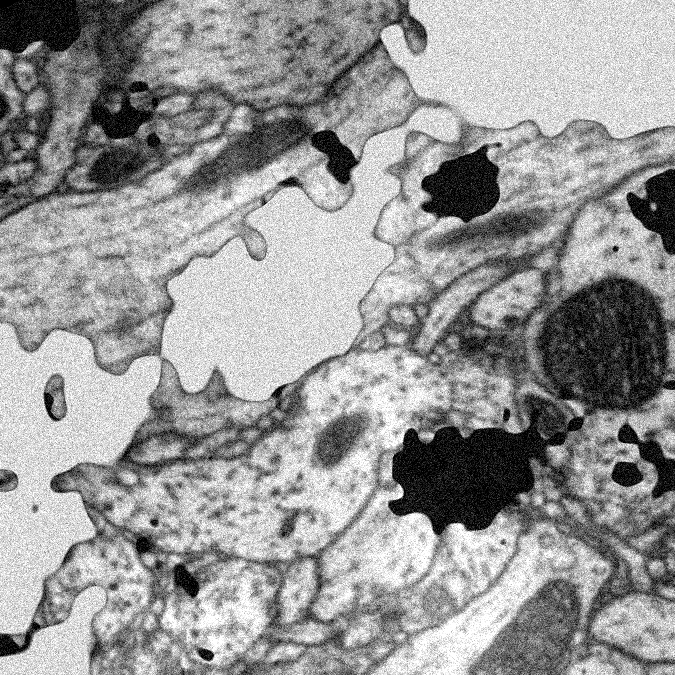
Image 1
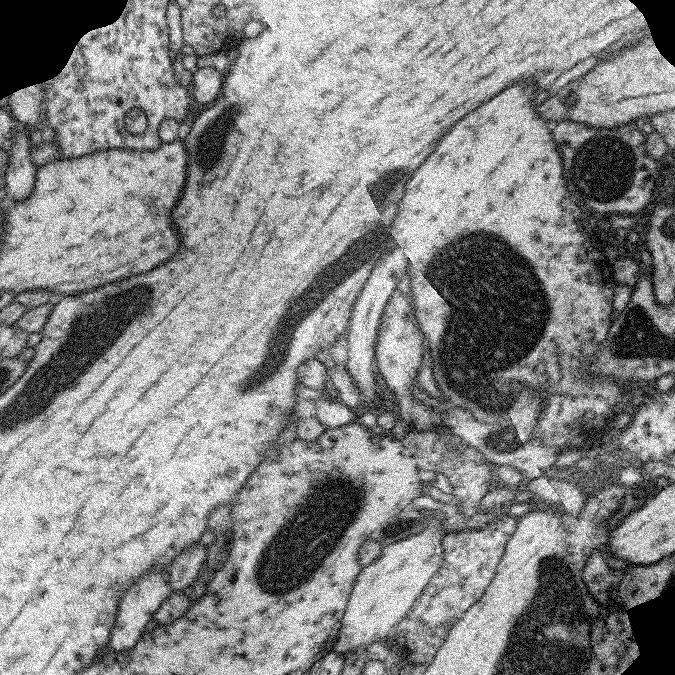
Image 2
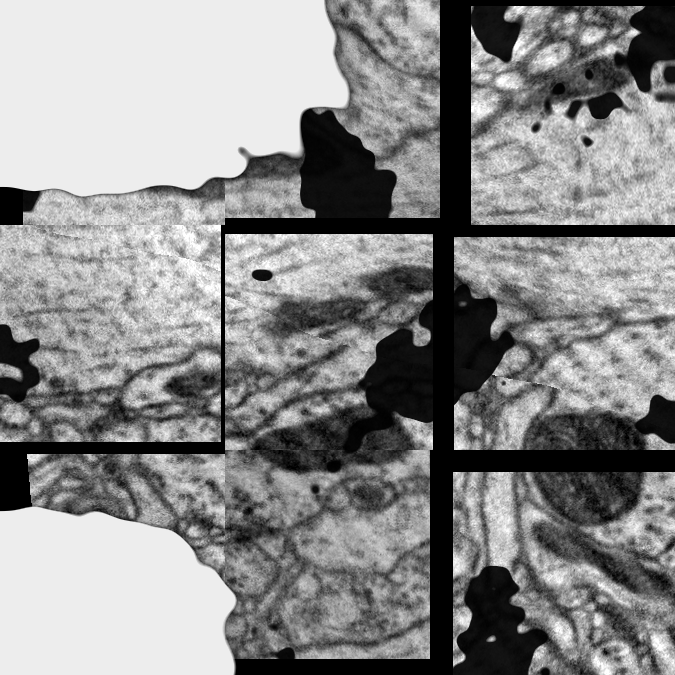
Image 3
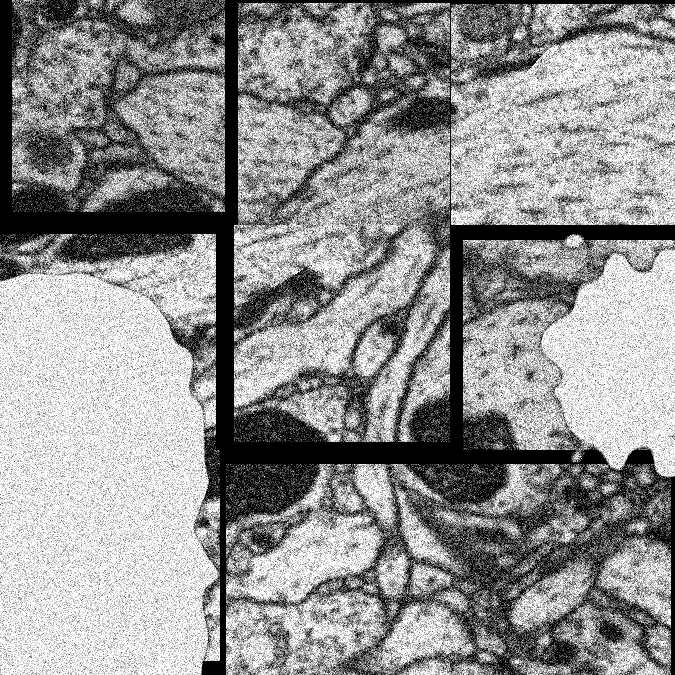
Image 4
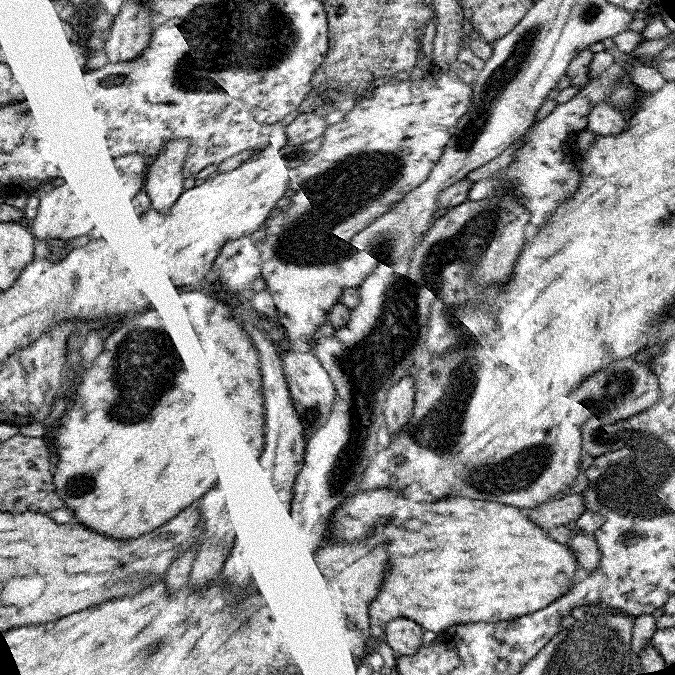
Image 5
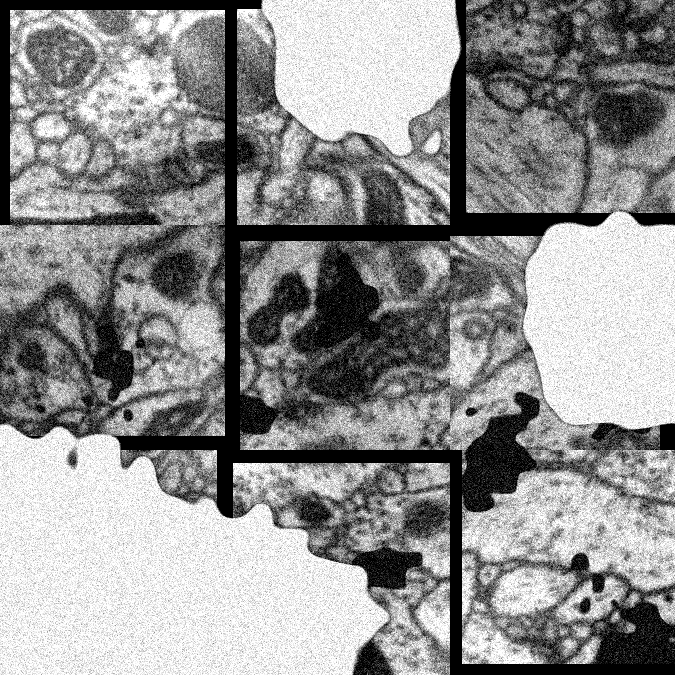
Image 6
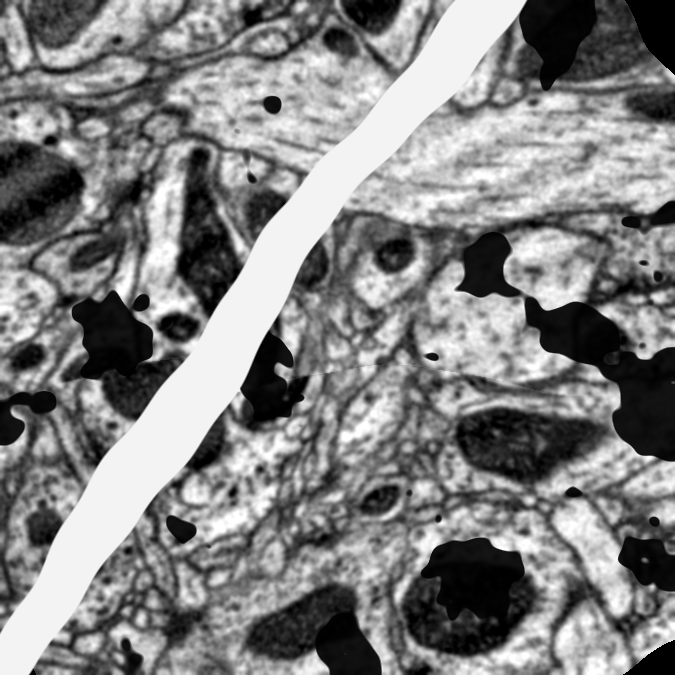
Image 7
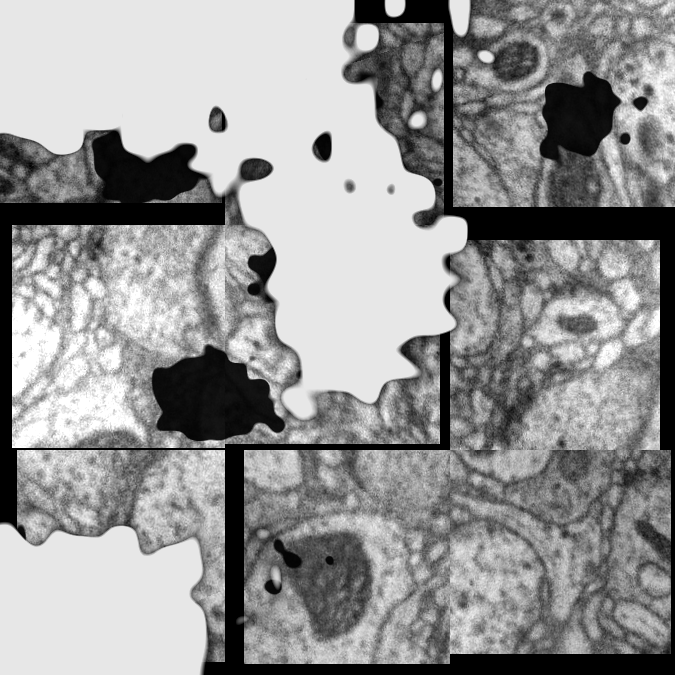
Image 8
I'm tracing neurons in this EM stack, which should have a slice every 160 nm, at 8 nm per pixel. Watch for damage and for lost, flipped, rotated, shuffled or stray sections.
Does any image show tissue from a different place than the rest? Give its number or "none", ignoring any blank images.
8

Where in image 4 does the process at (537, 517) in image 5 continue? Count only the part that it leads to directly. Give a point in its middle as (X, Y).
(126, 154)

